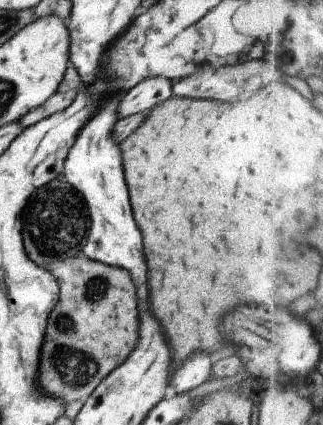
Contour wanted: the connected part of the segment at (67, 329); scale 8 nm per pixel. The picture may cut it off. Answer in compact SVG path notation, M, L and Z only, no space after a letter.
M87 257L57 260L48 263L47 268L57 277L57 285L61 285L61 297L47 321L49 327L39 357L43 365L39 363L37 383L43 393L61 400L66 406L77 399L86 400L137 345L137 291L127 271Z

